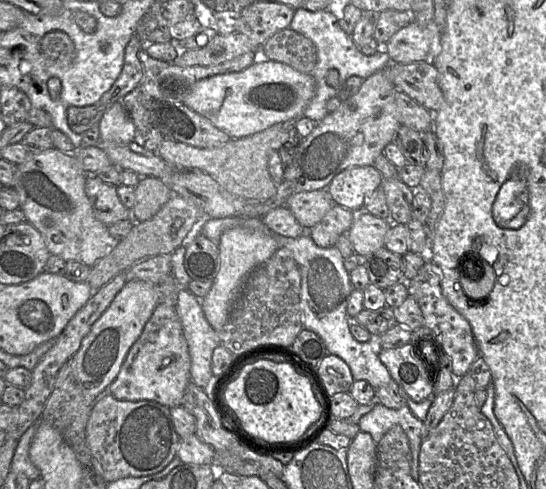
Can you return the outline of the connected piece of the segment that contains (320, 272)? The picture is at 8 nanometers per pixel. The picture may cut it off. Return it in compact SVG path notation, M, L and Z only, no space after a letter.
M308 233L297 238L275 235L280 248L289 249L301 272L300 308L303 329L316 333L323 341L331 355L338 356L346 362L351 370L354 381L366 380L372 387L378 389L383 385L390 386L404 399L411 412L421 421L424 421L431 405L432 398L422 402L413 401L390 376L388 369L378 356L378 348L373 342L358 342L351 335L347 305L354 289L350 281L350 273L344 267L344 258L339 250L333 246L321 248L317 246Z

